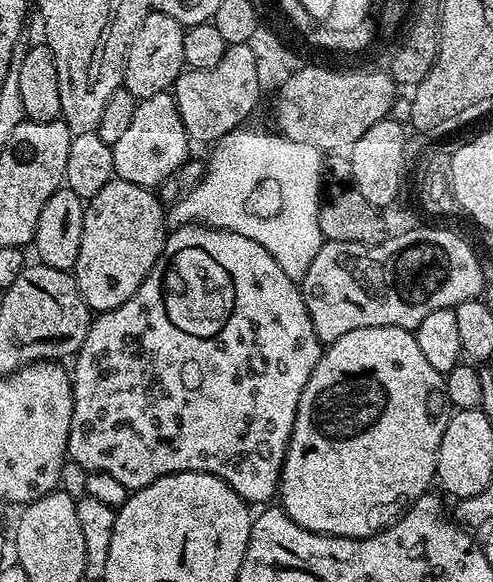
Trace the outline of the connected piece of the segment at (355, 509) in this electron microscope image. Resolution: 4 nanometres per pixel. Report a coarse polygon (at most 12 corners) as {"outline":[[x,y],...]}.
{"outline":[[347,331],[297,404],[279,505],[370,537],[430,492],[445,379]]}

